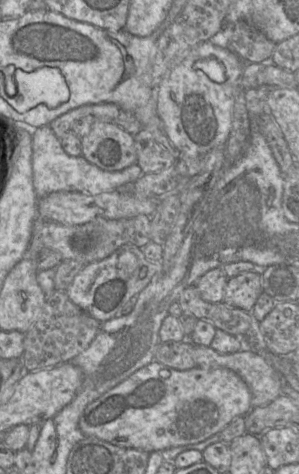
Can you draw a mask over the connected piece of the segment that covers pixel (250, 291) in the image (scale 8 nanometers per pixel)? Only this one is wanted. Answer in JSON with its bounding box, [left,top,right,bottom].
[223,271,262,312]

